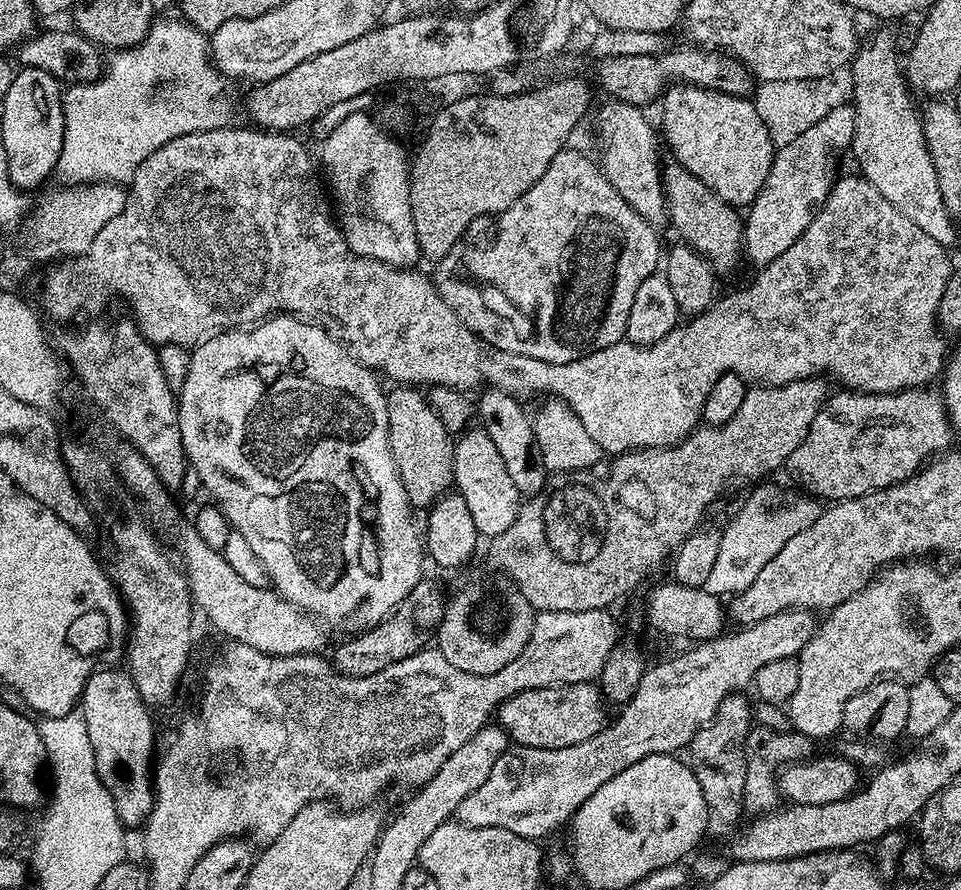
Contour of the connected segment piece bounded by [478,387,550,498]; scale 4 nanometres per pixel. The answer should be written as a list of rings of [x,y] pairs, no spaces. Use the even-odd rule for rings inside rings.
[[[485,387],[480,394],[478,416],[479,419],[484,419],[482,427],[490,442],[494,442],[498,454],[502,454],[506,474],[510,474],[514,486],[518,486],[521,497],[536,496],[548,483],[550,473],[542,462],[542,454],[538,450],[538,442],[532,429],[532,420],[520,405],[523,403],[517,397],[510,396],[497,388]]]

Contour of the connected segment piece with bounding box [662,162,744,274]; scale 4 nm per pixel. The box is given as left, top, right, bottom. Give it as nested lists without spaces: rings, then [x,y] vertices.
[[[678,162],[665,163],[662,168],[664,182],[664,203],[666,216],[676,227],[681,241],[708,262],[712,271],[717,274],[732,272],[742,261],[742,245],[744,243],[744,221],[741,213],[733,205],[728,204],[703,184],[690,170],[686,170]]]

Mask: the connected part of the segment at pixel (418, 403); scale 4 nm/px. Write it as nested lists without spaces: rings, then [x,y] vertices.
[[[396,386],[388,397],[388,437],[394,466],[406,490],[408,503],[416,510],[427,510],[453,487],[454,436],[442,426],[427,399],[415,387]]]

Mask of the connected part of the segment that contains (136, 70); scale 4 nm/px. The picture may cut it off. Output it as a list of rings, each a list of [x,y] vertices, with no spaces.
[[[177,18],[177,20],[157,19],[152,25],[152,29],[146,34],[146,38],[140,44],[132,48],[122,48],[113,51],[106,60],[106,71],[100,79],[89,84],[73,84],[63,93],[62,103],[64,105],[64,149],[60,155],[60,160],[56,163],[56,172],[58,176],[64,179],[69,185],[74,184],[95,184],[97,182],[111,182],[113,184],[123,185],[131,181],[132,175],[166,142],[170,142],[179,136],[185,136],[191,132],[209,132],[215,128],[226,128],[233,123],[232,120],[232,100],[228,97],[229,81],[216,69],[212,62],[210,51],[210,40],[205,33],[193,28],[187,20]]]

